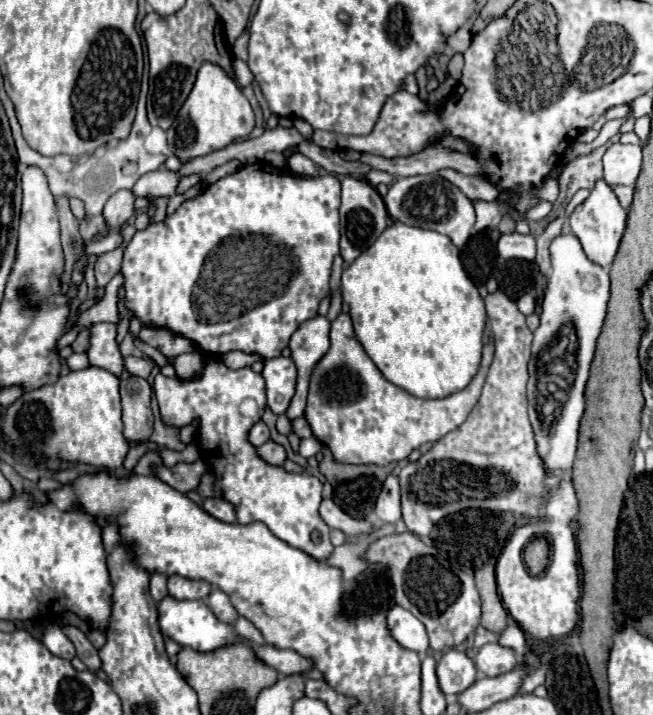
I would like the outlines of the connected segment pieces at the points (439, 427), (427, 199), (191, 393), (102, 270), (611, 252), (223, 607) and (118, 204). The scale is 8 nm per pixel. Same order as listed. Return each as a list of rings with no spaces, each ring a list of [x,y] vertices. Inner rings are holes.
[[[340,313],[338,319],[332,321],[330,349],[310,375],[306,421],[310,423],[314,437],[328,445],[334,459],[340,463],[388,465],[392,461],[402,461],[420,445],[438,441],[466,421],[480,397],[492,353],[494,347],[490,343],[484,345],[480,371],[466,389],[444,399],[416,399],[384,379],[354,337],[350,315]]]
[[[414,175],[414,177],[400,177],[396,179],[386,197],[384,197],[386,209],[394,221],[402,221],[406,225],[432,229],[442,235],[448,235],[456,247],[464,247],[464,243],[470,239],[472,227],[474,227],[474,207],[456,185],[442,179],[440,175]]]
[[[210,361],[196,377],[186,381],[158,373],[154,379],[154,393],[166,425],[182,429],[194,419],[200,421],[196,431],[200,457],[218,479],[216,491],[234,505],[238,523],[248,525],[260,521],[278,539],[308,553],[316,561],[326,561],[332,555],[334,545],[330,543],[330,527],[320,521],[318,513],[322,501],[320,481],[312,475],[294,475],[284,467],[268,465],[248,441],[248,429],[262,419],[266,409],[266,387],[260,373],[250,367],[232,371],[222,361]],[[246,401],[252,405],[244,405]]]
[[[122,249],[104,253],[96,259],[94,271],[96,271],[96,279],[98,279],[98,295],[100,297],[104,293],[104,285],[120,271],[120,263],[122,263]]]
[[[598,181],[596,187],[592,189],[590,197],[574,209],[574,213],[570,217],[570,227],[572,227],[574,235],[580,239],[588,259],[602,267],[608,267],[618,253],[618,245],[620,245],[624,229],[626,229],[626,219],[628,219],[628,213],[620,207],[612,189],[606,185],[606,181]]]
[[[212,589],[212,593],[208,595],[208,605],[210,605],[212,613],[214,613],[220,621],[230,623],[230,625],[236,623],[238,613],[236,613],[236,609],[232,607],[232,603],[230,603],[230,599],[228,599],[228,595],[226,595],[224,591]]]
[[[120,189],[118,193],[114,193],[108,203],[104,205],[104,217],[106,223],[114,229],[118,229],[120,225],[124,225],[132,215],[134,215],[134,193],[130,189]]]

